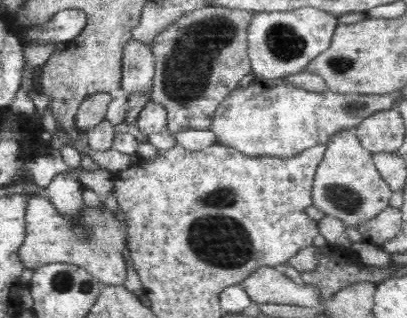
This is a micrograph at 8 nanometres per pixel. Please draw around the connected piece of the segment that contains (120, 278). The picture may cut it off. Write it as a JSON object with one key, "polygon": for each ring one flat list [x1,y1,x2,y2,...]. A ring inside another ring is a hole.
{"polygon":[[29,195,27,212,25,212,25,241,23,242,23,244,21,244,20,249,21,263,23,263,24,268,36,269,39,266,53,264,53,262,74,264,75,266,84,268,87,272,89,272,89,274,93,275,93,278,100,280,105,285,123,284,123,282,125,282,125,278,127,278,127,261,125,260,125,256,127,256,127,254,130,254,127,243,128,234,126,234,126,228,128,226,126,226,126,219,124,218,124,214,122,214,120,210,116,214,111,213,111,211,109,211,109,209,106,209,106,207,103,205,102,200,101,208,91,208,86,205,85,211,83,213,83,218,81,219,83,219,83,225,77,225,76,222,72,222,69,221,68,218,61,217,60,214,58,214,57,210,54,209,52,202,46,200,46,198,43,198,39,195]]}

